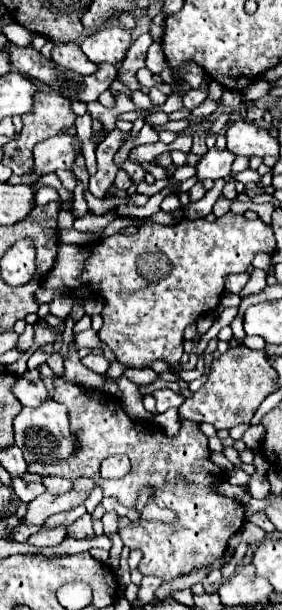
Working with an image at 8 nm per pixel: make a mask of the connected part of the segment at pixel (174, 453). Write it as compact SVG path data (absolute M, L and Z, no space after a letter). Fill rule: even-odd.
M62 378L54 380L52 398L68 406L70 428L78 438L80 448L72 454L72 458L56 464L30 464L30 472L40 476L60 476L72 482L78 478L92 478L96 486L102 488L104 496L112 496L128 508L134 508L142 488L152 488L150 500L154 500L158 508L170 508L176 512L178 518L172 526L138 520L120 530L124 546L142 552L142 560L138 564L142 574L160 576L168 582L176 576L192 572L198 566L212 564L226 552L228 538L244 524L244 506L218 492L226 474L212 462L208 438L200 430L200 424L182 420L178 434L166 436L154 424L130 420L116 396L100 390L88 390ZM114 454L126 454L132 462L132 470L120 480L102 480L100 462Z

